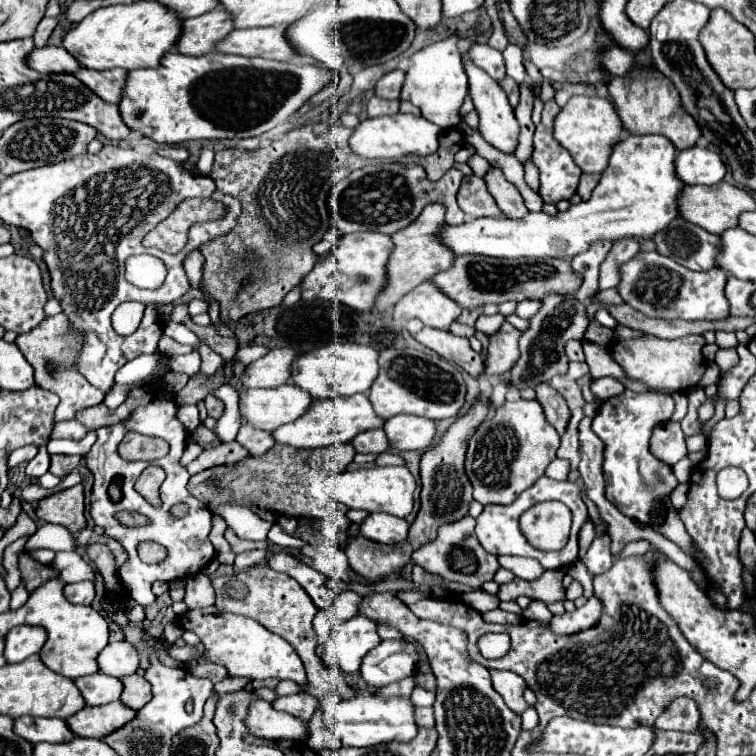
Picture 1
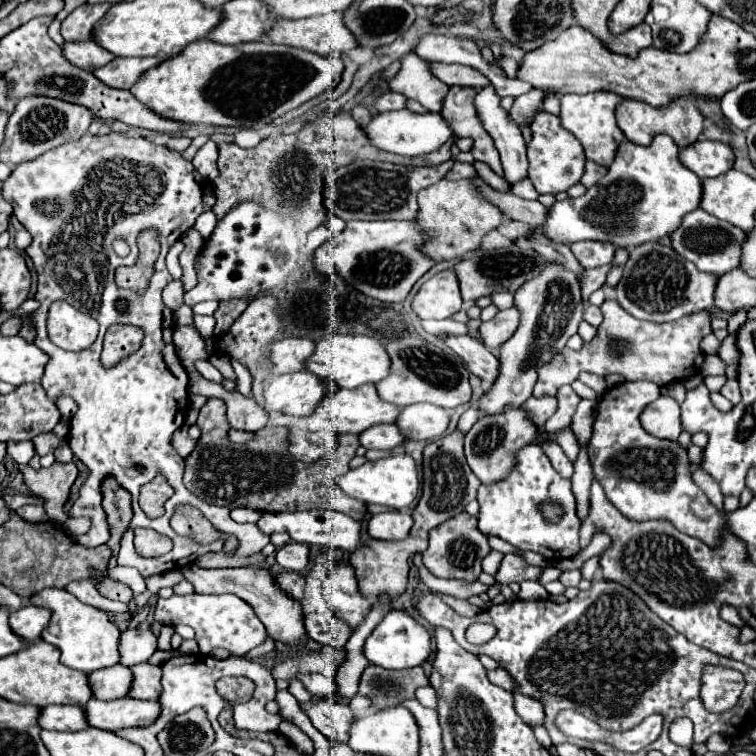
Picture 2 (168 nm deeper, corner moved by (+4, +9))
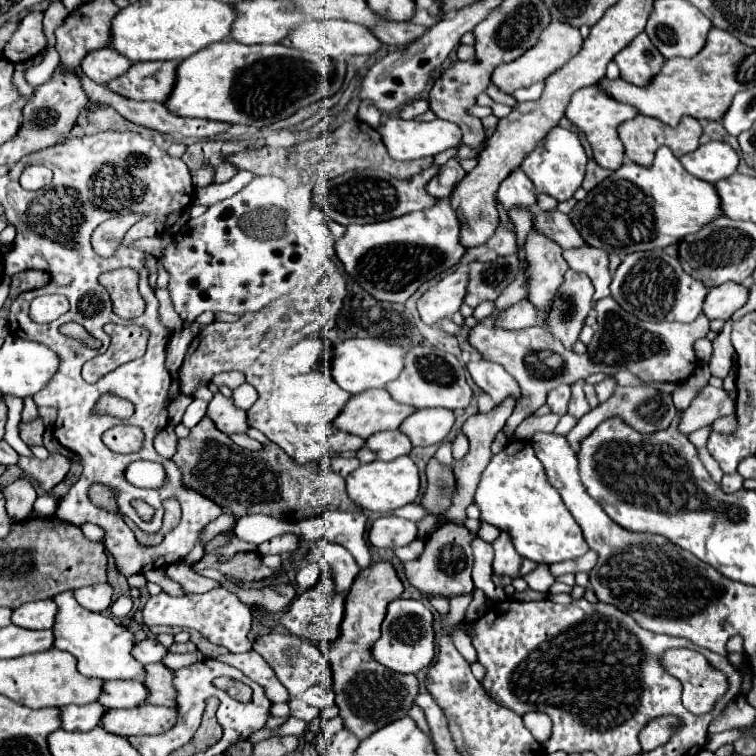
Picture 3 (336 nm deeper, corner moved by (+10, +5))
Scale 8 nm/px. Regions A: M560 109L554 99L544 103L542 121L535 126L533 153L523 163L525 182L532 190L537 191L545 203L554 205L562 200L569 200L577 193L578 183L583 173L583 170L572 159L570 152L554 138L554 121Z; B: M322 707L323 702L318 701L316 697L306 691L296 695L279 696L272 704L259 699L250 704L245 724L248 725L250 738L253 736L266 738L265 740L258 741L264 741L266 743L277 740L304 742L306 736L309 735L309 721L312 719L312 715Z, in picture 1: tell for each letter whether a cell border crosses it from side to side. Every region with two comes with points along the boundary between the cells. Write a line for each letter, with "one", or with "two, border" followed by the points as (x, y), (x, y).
A: two, border (531, 156), (538, 171), (537, 190)
B: two, border (272, 704), (276, 709), (286, 711), (308, 723)

